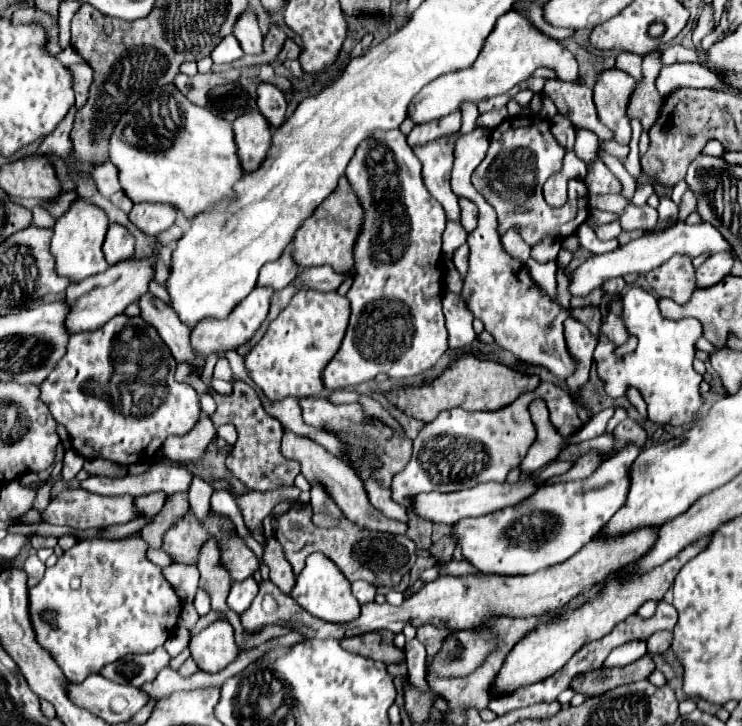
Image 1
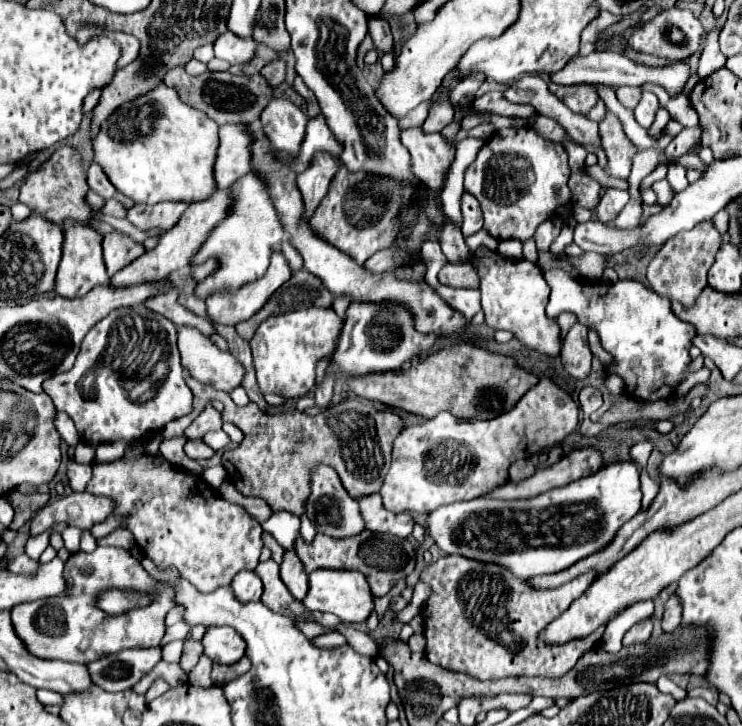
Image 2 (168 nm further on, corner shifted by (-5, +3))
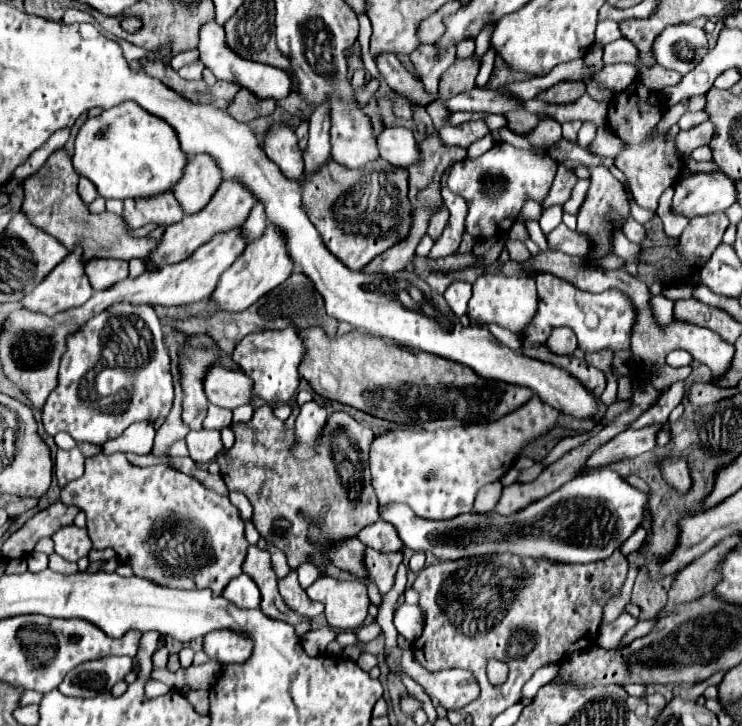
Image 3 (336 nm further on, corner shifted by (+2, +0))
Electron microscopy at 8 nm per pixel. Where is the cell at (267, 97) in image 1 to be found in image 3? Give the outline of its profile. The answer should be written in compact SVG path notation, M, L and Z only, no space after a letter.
M273 124L265 136L265 154L289 180L299 180L303 174L303 152L297 146L297 136L287 124Z

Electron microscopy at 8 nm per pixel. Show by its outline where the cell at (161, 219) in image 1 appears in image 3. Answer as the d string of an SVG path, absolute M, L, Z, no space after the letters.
M163 192L159 196L125 200L123 218L129 228L141 228L145 224L169 226L179 222L183 218L183 212L179 212L179 202L175 196L171 196L171 192Z

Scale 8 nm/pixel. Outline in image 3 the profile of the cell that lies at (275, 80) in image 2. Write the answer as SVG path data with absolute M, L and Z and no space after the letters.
M239 90L235 94L235 98L231 100L227 112L231 112L231 116L235 120L249 124L255 118L273 114L275 108L277 108L277 102L275 100L255 100L255 96L251 96L251 92Z

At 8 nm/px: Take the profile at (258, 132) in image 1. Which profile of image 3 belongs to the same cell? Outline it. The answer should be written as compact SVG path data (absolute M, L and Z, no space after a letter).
M193 156L191 160L187 158L183 176L171 188L171 192L185 214L195 214L211 200L221 180L223 176L219 168L215 168L211 156Z

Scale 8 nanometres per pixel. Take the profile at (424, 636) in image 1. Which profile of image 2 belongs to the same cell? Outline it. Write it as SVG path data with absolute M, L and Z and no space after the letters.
M446 555L430 563L420 577L432 587L432 597L424 609L428 661L480 681L502 677L558 679L568 673L586 651L598 645L604 633L602 627L586 639L562 645L562 649L546 649L546 645L538 641L538 631L566 611L596 579L596 573L584 573L550 591L536 591L498 565L480 563L462 555Z

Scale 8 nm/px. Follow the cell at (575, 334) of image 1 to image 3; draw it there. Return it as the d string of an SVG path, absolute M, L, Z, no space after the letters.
M557 328L551 332L551 336L547 338L545 346L553 352L553 354L573 354L577 350L577 340L575 334L569 332L569 328Z

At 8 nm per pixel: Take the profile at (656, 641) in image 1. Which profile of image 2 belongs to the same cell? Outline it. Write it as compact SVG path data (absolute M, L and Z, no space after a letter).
M672 595L666 603L666 611L664 611L664 617L662 617L662 629L664 633L672 633L680 627L680 619L682 619L682 607L678 605L678 599L676 595Z

